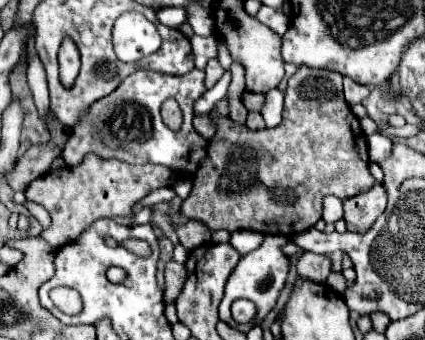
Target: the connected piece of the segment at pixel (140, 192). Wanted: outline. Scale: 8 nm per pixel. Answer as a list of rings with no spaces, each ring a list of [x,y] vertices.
[[[87,155],[79,167],[65,167],[59,171],[45,173],[43,177],[29,183],[25,197],[43,205],[51,215],[51,225],[41,231],[41,237],[53,247],[71,243],[87,225],[97,219],[111,219],[115,215],[131,217],[131,207],[149,195],[153,189],[171,187],[179,177],[161,165],[127,165],[117,159],[101,159]]]

